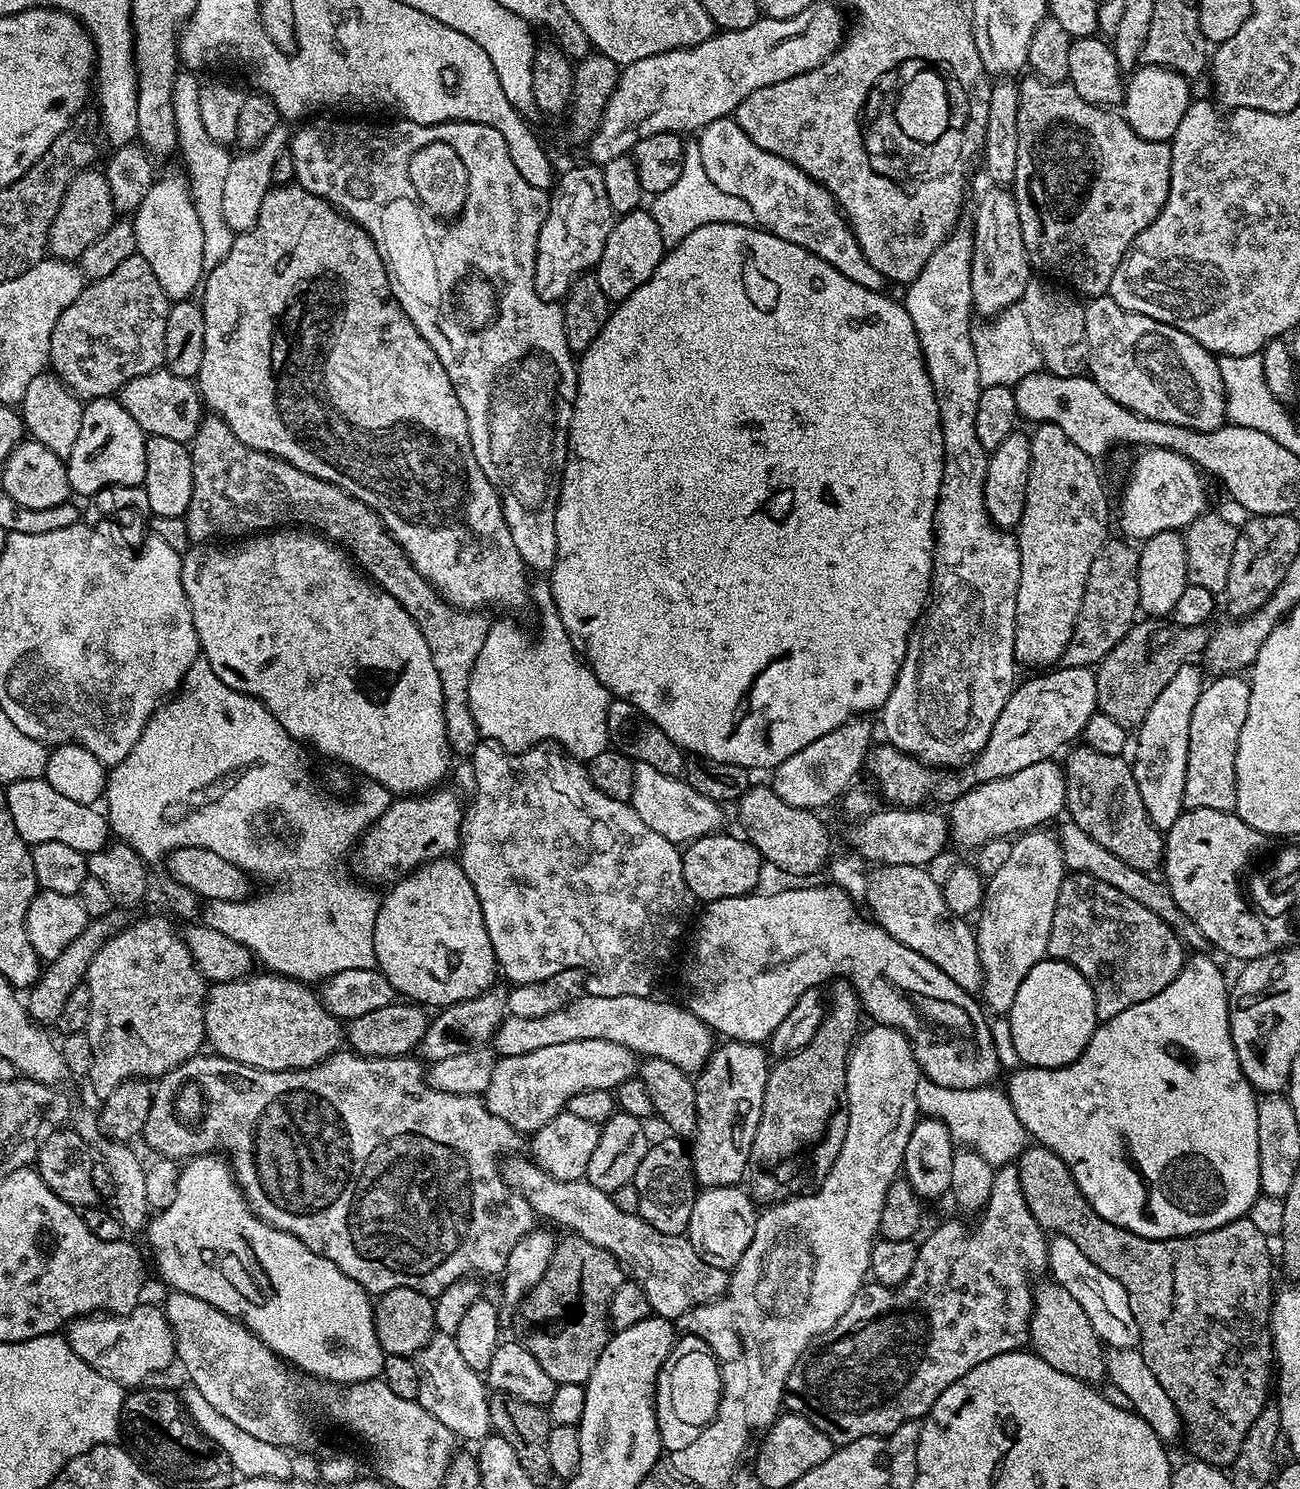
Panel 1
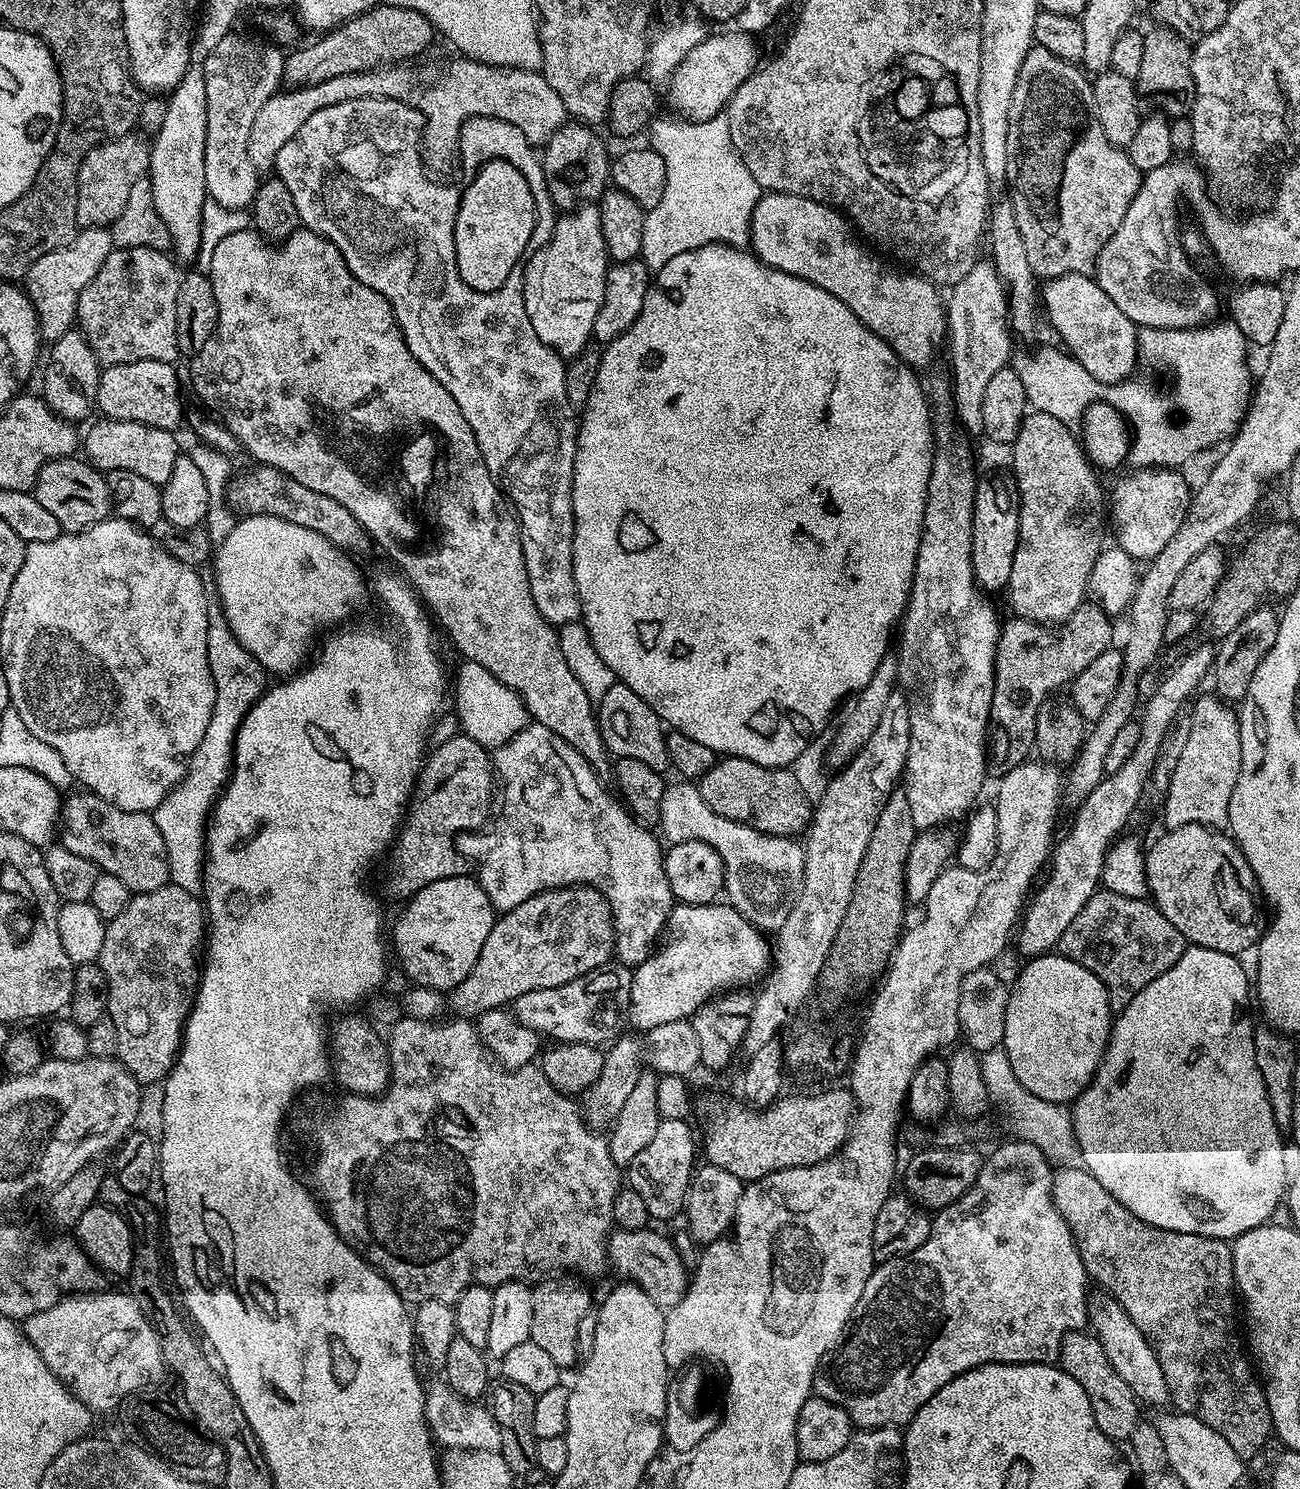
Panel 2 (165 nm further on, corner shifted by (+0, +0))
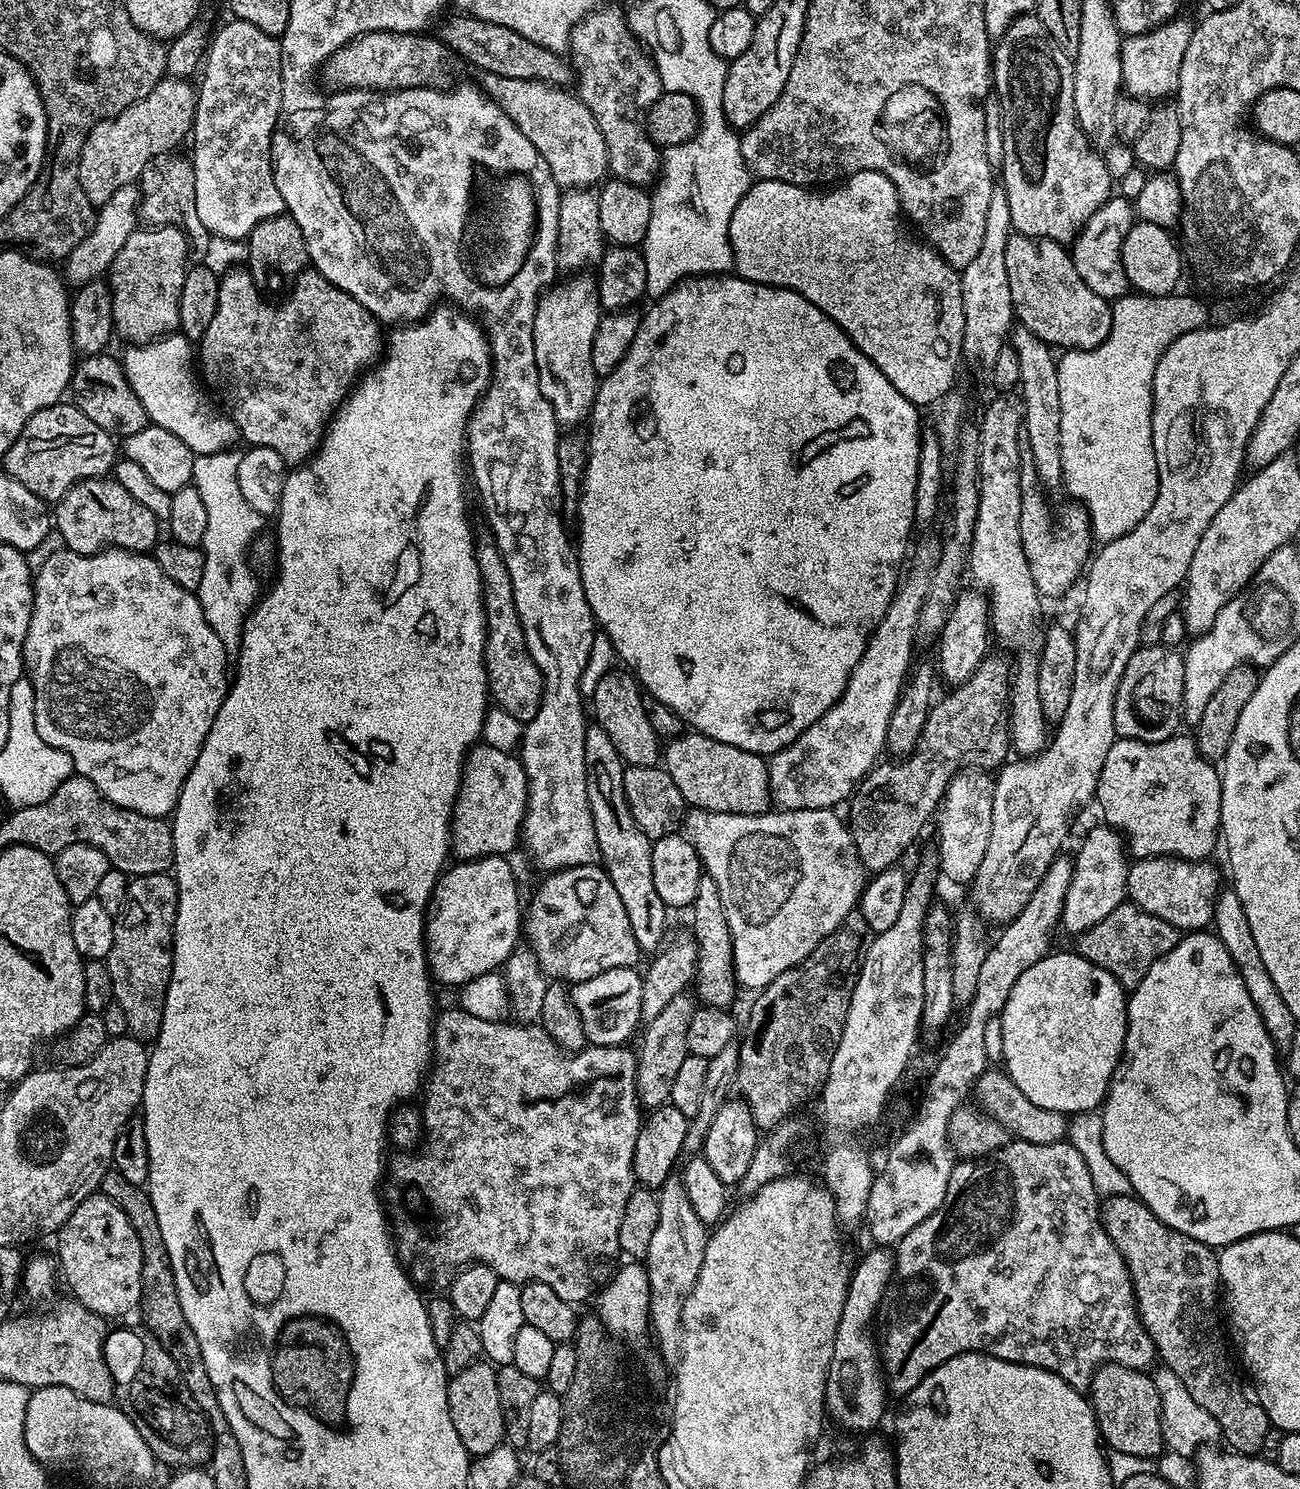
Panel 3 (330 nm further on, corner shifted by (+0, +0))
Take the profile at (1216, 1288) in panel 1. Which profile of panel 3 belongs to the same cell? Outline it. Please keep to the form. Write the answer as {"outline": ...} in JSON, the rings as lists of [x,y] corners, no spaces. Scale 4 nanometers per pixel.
{"outline":[[[1129,1194],[1126,1196],[1110,1196],[1103,1201],[1100,1210],[1100,1221],[1104,1223],[1106,1234],[1110,1234],[1110,1238],[1114,1242],[1114,1246],[1118,1246],[1118,1254],[1122,1254],[1122,1258],[1128,1267],[1128,1273],[1132,1279],[1134,1286],[1134,1294],[1136,1295],[1136,1309],[1140,1315],[1140,1325],[1144,1327],[1150,1334],[1150,1338],[1156,1347],[1156,1353],[1162,1361],[1163,1367],[1169,1368],[1174,1374],[1178,1374],[1178,1378],[1182,1378],[1182,1386],[1186,1386],[1186,1390],[1190,1390],[1190,1398],[1194,1398],[1194,1402],[1198,1402],[1198,1406],[1202,1406],[1202,1410],[1206,1410],[1210,1414],[1210,1418],[1214,1418],[1214,1422],[1218,1422],[1220,1427],[1220,1434],[1225,1444],[1231,1451],[1239,1452],[1241,1454],[1256,1454],[1263,1449],[1264,1439],[1270,1427],[1268,1422],[1268,1415],[1260,1401],[1256,1399],[1251,1391],[1244,1389],[1244,1384],[1240,1381],[1238,1373],[1232,1369],[1232,1360],[1228,1357],[1228,1344],[1224,1341],[1224,1332],[1220,1329],[1220,1320],[1216,1317],[1216,1300],[1218,1304],[1218,1297],[1222,1292],[1222,1285],[1220,1282],[1220,1261],[1217,1253],[1208,1245],[1198,1242],[1194,1238],[1190,1238],[1186,1234],[1182,1234],[1178,1230],[1174,1230],[1170,1226],[1166,1226],[1151,1212],[1150,1209],[1141,1200],[1137,1200],[1135,1195]]]}

